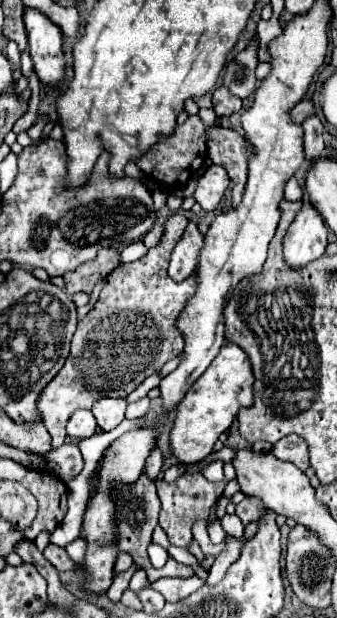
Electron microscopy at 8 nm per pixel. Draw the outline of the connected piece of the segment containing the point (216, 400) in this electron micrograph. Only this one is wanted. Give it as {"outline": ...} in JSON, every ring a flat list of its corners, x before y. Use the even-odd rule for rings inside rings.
{"outline":[[222,345,218,357,210,363,204,375,194,383,190,393,176,409,174,427,170,433,172,453,182,463,200,463,212,453,218,437,230,429,238,411,254,403,254,375,250,359,238,345]]}

